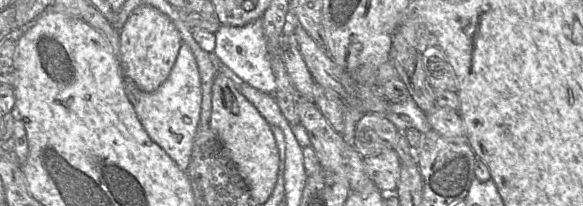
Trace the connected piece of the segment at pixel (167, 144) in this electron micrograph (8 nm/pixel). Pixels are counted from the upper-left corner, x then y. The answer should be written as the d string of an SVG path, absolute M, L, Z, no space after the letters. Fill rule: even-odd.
M182 44L177 59L175 61L172 75L167 77L165 82L154 92L141 91L130 79L124 76L124 86L129 100L131 101L135 112L143 125L144 129L148 129L152 135L171 153L175 158L173 161L184 172L186 172L190 157L192 154L192 145L190 144L190 138L192 135L196 135L197 126L200 121L201 115L201 79L197 66L196 59L186 44Z

